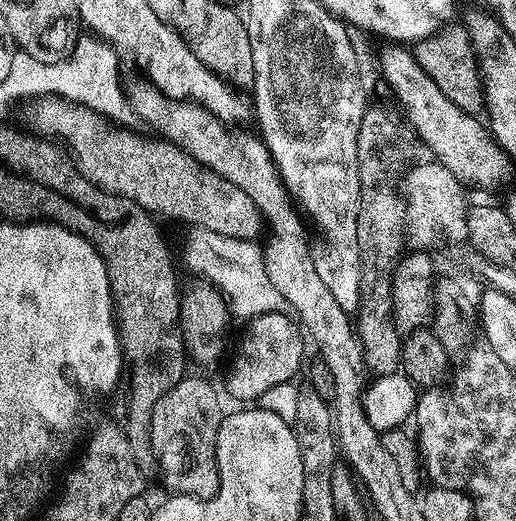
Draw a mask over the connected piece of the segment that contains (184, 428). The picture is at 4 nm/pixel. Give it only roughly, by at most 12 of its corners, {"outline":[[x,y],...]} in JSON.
{"outline":[[185,375],[152,412],[169,494],[215,495],[220,397]]}

